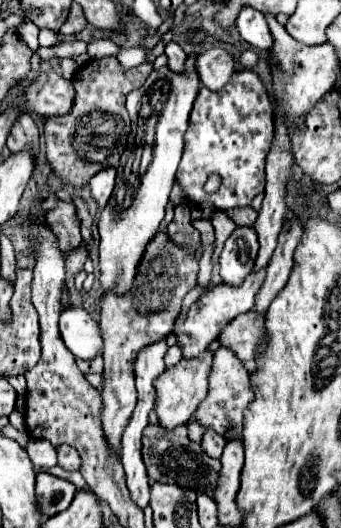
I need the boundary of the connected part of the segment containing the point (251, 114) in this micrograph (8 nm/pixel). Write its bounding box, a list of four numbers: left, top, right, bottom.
[176,71,274,209]

